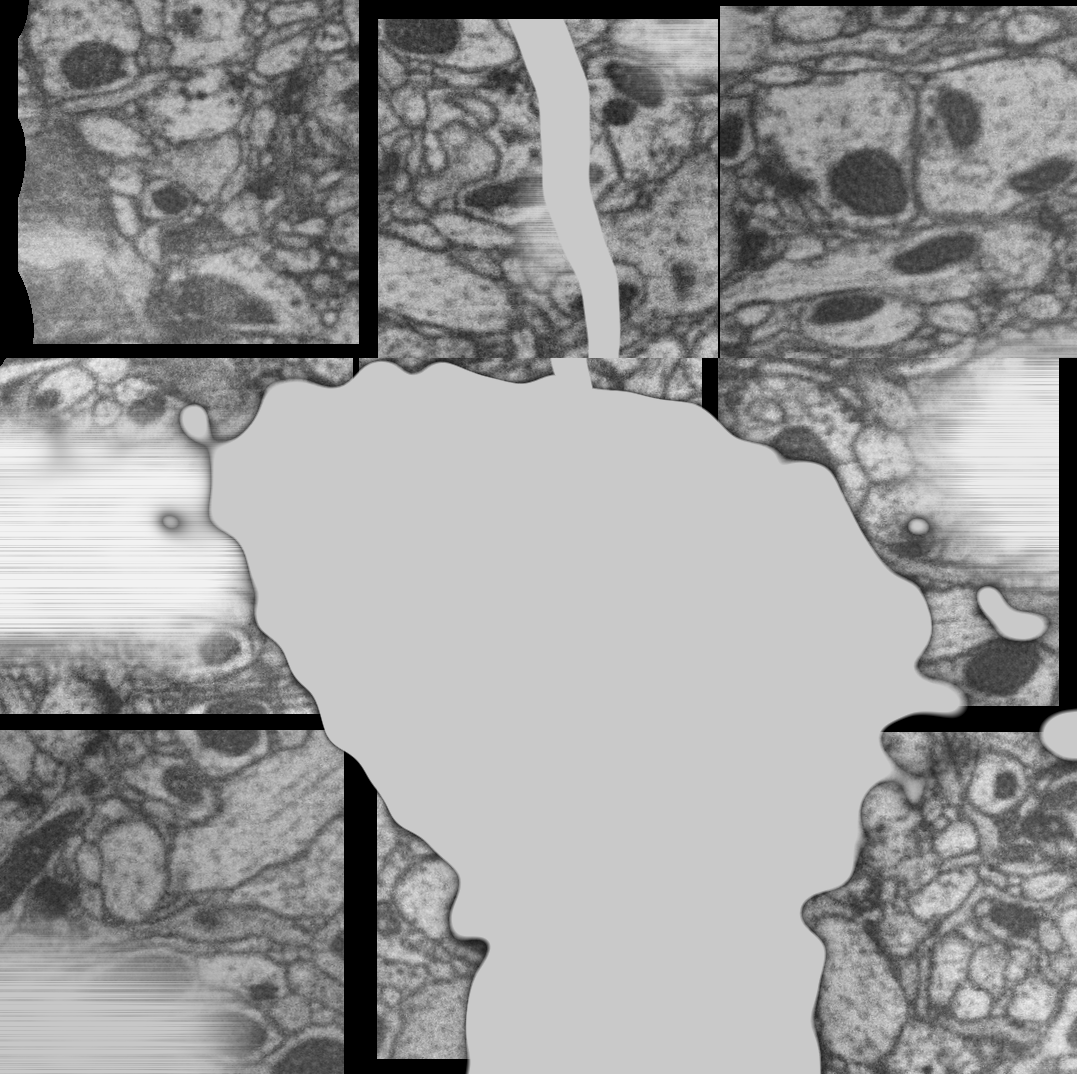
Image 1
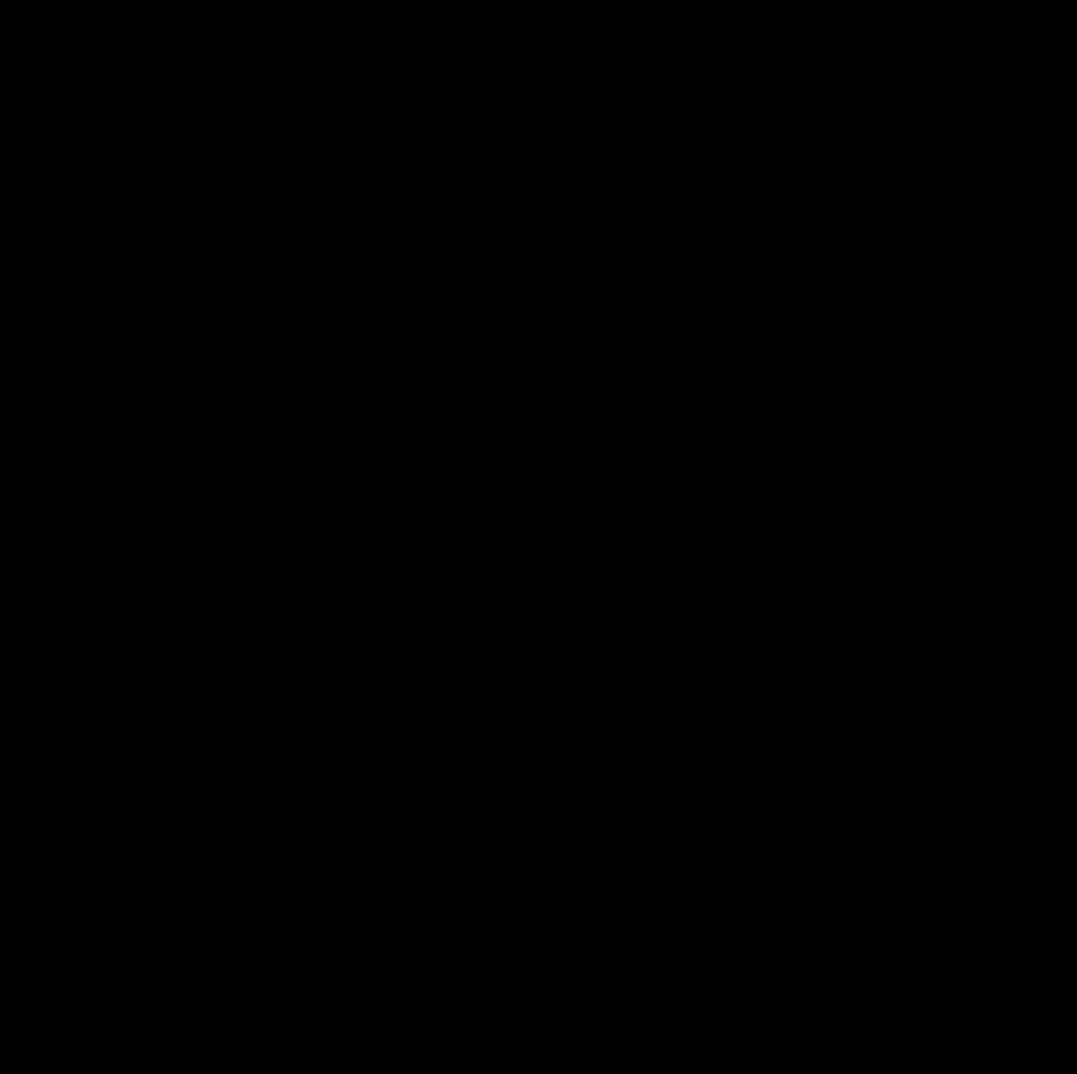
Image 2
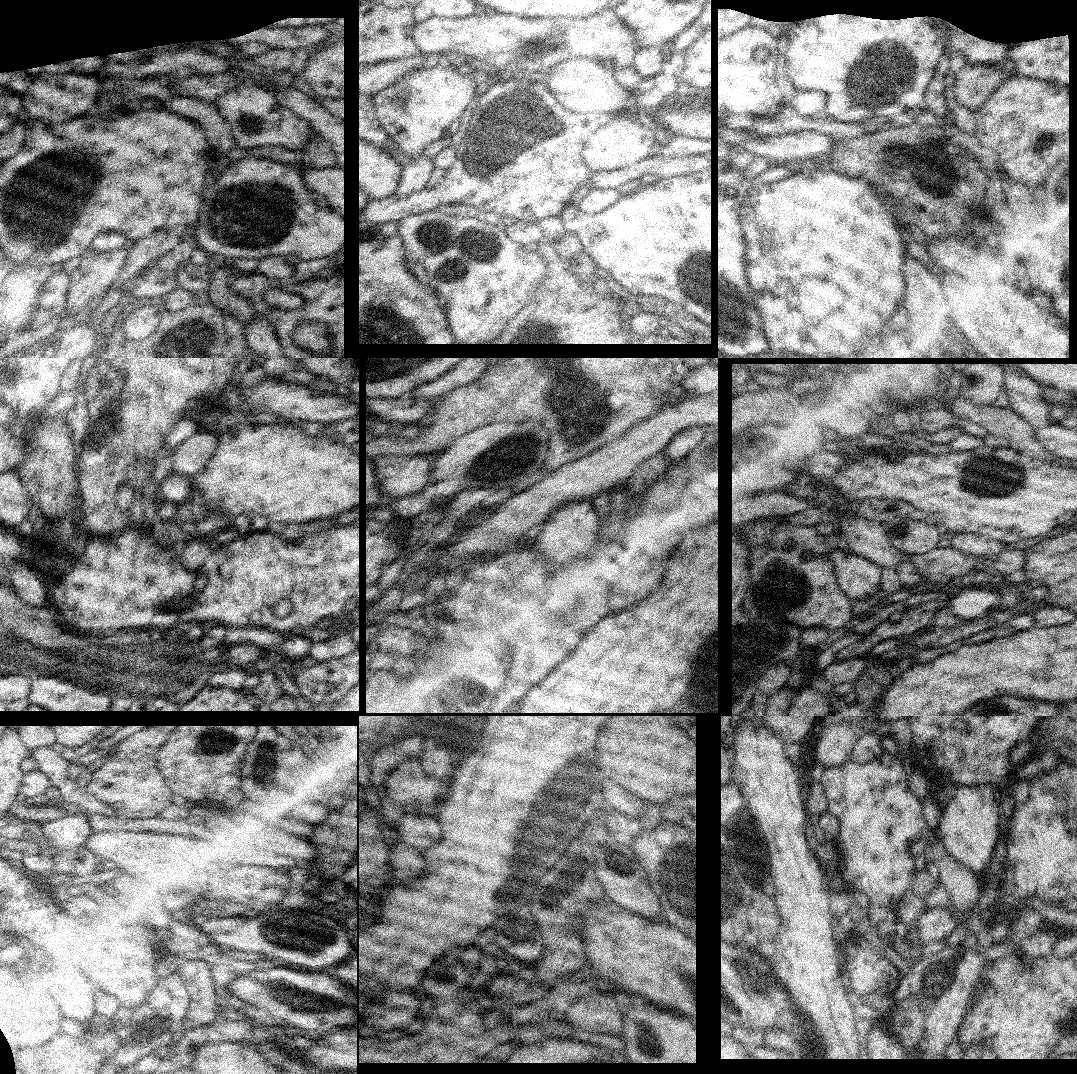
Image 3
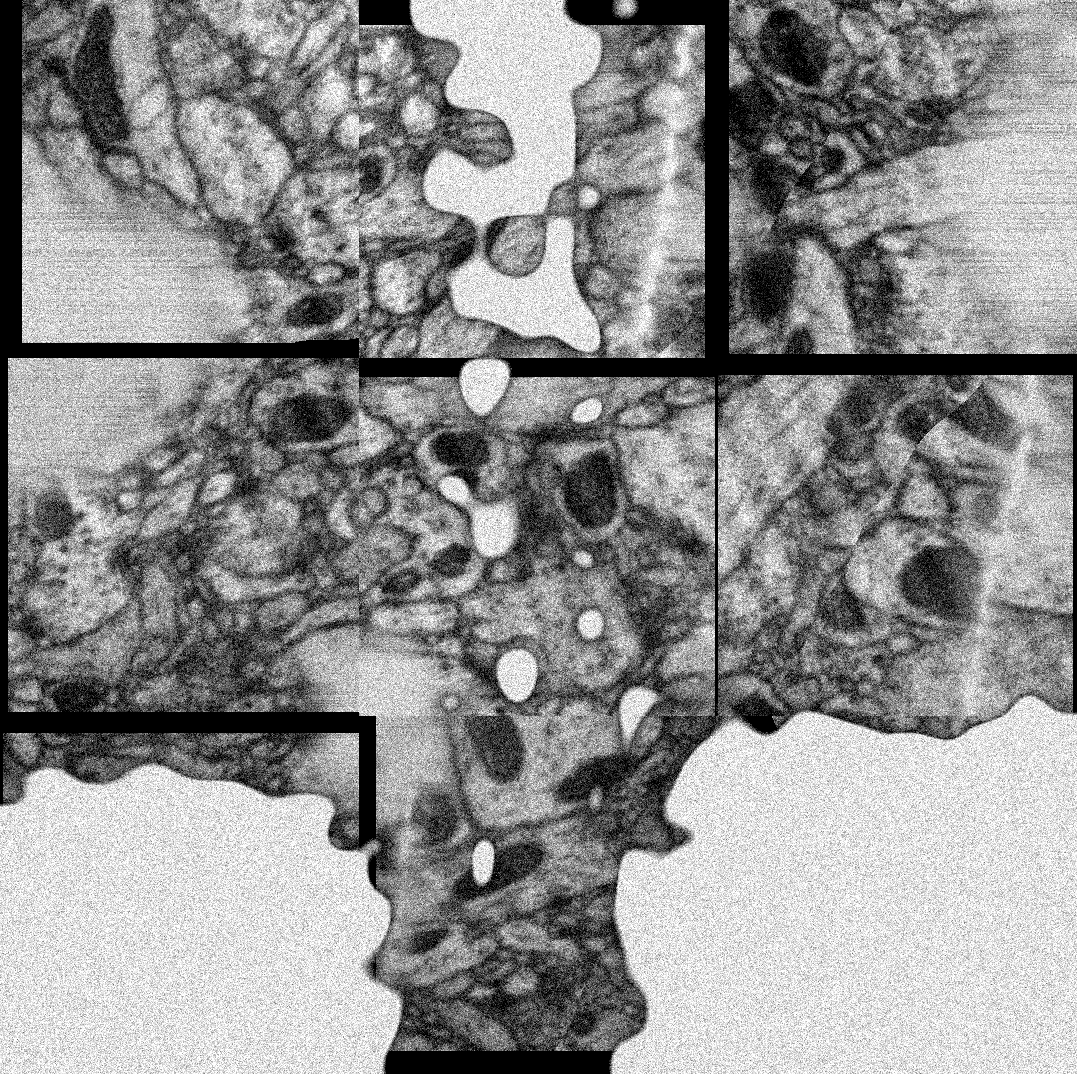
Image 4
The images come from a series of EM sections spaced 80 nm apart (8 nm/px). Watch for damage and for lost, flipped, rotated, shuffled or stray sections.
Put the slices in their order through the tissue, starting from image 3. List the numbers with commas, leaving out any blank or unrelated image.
3, 1, 4

